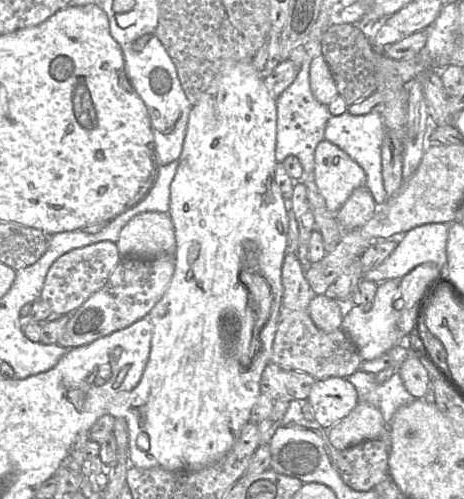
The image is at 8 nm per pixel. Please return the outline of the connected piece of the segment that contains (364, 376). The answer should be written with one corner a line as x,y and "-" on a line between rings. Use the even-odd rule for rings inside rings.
361,370
346,379
357,390
359,402
369,403
381,411
386,425
391,423
401,407
416,400
405,388
398,372
383,384
376,382
375,374

